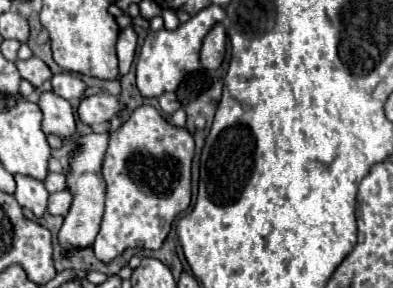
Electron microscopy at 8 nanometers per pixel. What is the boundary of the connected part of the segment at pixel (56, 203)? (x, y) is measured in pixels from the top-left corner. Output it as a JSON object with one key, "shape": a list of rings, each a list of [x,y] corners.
{"shape":[[[68,191],[52,193],[48,199],[48,213],[50,215],[66,215],[72,203],[72,195]]]}

